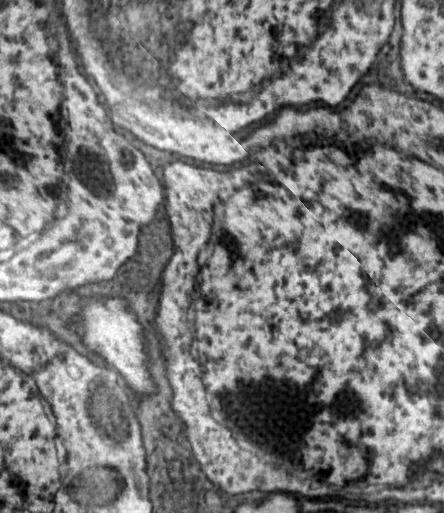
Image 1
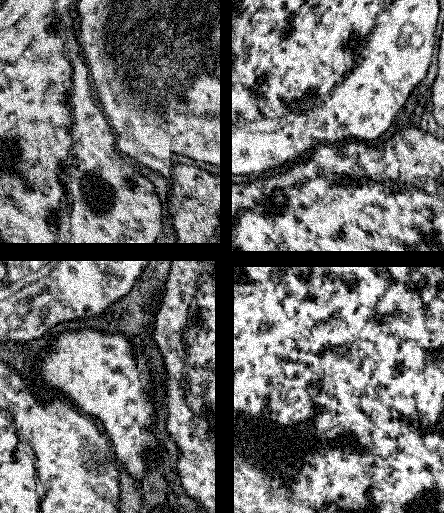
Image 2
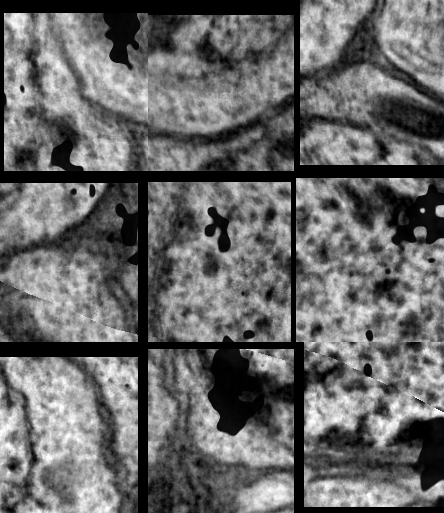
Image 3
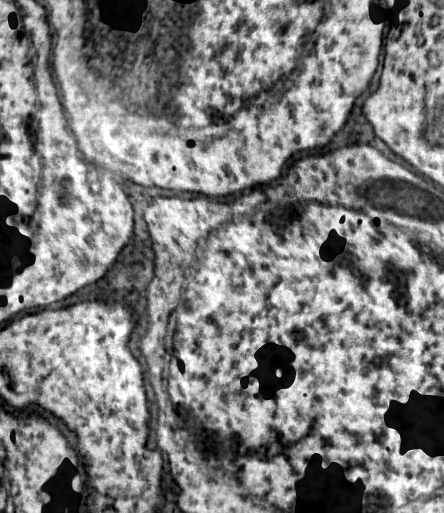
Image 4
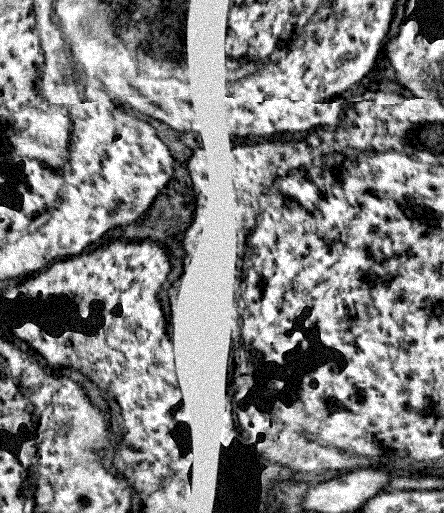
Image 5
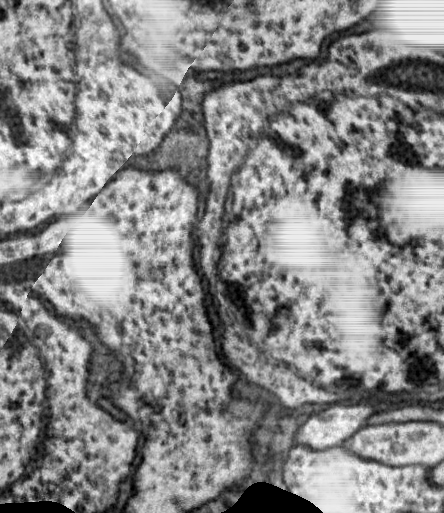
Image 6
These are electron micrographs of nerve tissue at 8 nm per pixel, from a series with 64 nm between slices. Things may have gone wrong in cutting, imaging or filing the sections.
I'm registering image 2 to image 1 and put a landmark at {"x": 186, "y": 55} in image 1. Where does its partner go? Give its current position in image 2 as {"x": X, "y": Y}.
{"x": 209, "y": 80}

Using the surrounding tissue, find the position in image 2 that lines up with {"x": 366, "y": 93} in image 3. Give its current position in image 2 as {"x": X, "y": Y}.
{"x": 416, "y": 156}

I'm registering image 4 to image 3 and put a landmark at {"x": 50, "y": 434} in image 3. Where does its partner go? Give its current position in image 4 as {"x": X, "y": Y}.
{"x": 32, "y": 485}

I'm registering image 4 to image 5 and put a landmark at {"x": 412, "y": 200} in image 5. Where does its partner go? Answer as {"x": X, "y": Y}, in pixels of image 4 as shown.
{"x": 352, "y": 254}

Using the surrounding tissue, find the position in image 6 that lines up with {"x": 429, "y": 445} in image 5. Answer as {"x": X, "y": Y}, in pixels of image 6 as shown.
{"x": 395, "y": 383}

